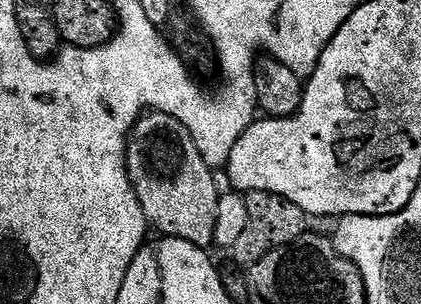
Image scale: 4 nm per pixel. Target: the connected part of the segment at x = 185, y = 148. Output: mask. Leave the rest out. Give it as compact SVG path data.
M157 111L147 112L139 117L130 132L130 140L126 147L126 169L130 173L130 182L134 184L136 195L146 216L151 230L159 229L162 237L179 237L196 247L209 250L214 245L216 235L216 211L220 188L214 182L215 170L204 163L204 155L200 155L200 147L192 139L190 129L180 123L171 113Z

